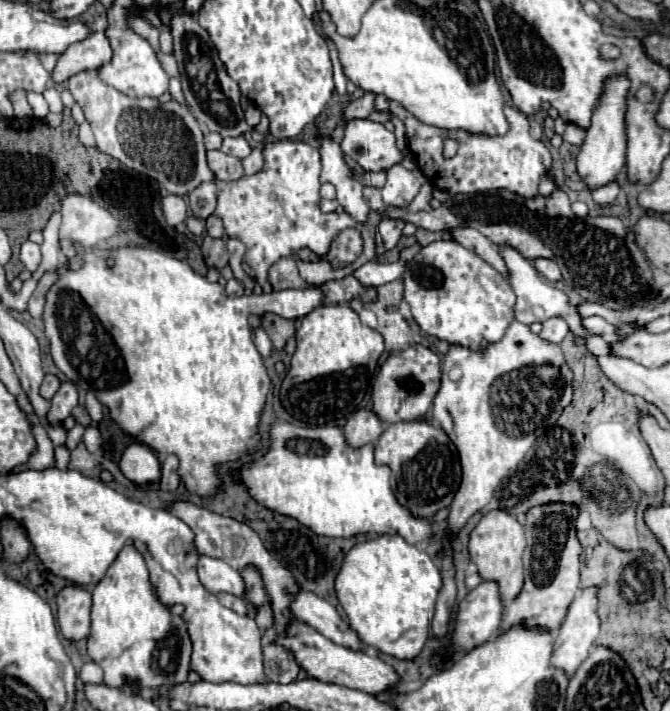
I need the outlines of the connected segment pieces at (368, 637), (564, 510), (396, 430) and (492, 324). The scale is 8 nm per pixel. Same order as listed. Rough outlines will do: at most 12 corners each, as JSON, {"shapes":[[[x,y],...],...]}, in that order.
{"shapes":[[[401,536],[355,544],[335,578],[363,644],[415,658],[441,572]],[[577,506],[527,512],[511,626],[555,630],[579,590]],[[425,420],[389,424],[375,462],[415,518],[449,508],[455,444]],[[455,240],[403,274],[421,332],[483,350],[515,320],[509,280]]]}

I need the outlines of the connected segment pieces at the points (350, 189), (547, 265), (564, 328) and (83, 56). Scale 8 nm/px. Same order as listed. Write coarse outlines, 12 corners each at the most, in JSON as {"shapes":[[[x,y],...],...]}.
{"shapes":[[[319,138],[321,182],[337,188],[339,204],[363,222],[369,204],[339,142]],[[535,258],[537,272],[551,282],[561,280],[555,260]],[[560,317],[543,324],[541,338],[559,344],[569,332]],[[93,32],[71,44],[53,70],[63,82],[111,62],[107,34]]]}

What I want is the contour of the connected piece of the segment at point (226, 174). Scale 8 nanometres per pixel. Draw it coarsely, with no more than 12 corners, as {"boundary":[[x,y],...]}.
{"boundary":[[207,150],[211,172],[219,180],[245,176],[241,160]]}

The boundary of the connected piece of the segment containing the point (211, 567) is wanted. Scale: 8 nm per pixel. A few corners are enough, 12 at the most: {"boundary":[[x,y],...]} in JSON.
{"boundary":[[201,556],[199,580],[217,594],[245,598],[239,570]]}

